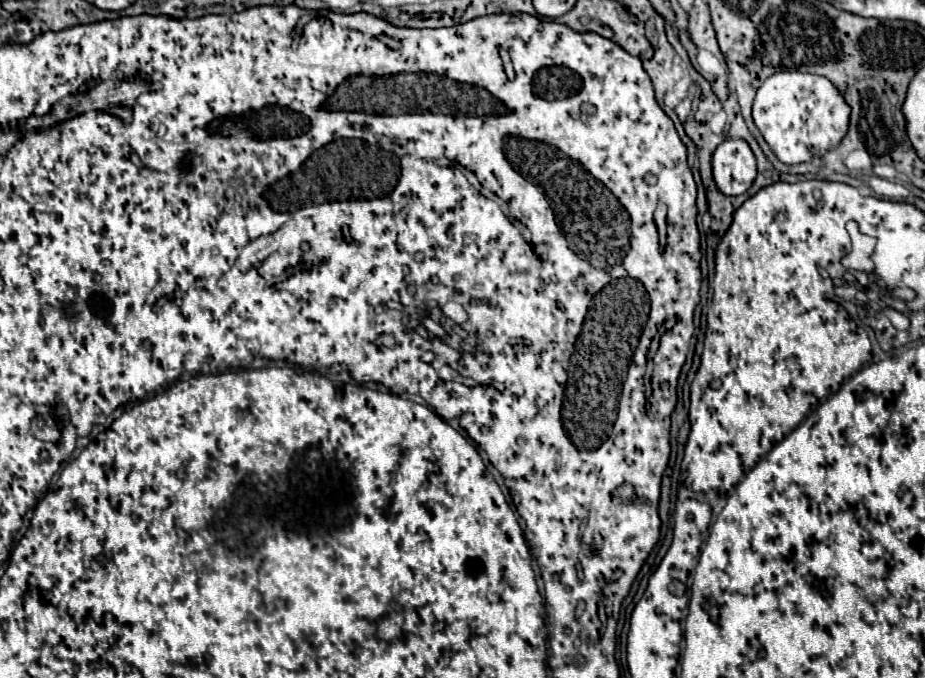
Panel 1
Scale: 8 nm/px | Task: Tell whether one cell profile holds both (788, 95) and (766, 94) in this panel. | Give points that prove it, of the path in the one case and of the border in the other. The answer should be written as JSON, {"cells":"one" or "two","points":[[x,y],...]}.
{"cells":"one","points":[[777,94]]}

